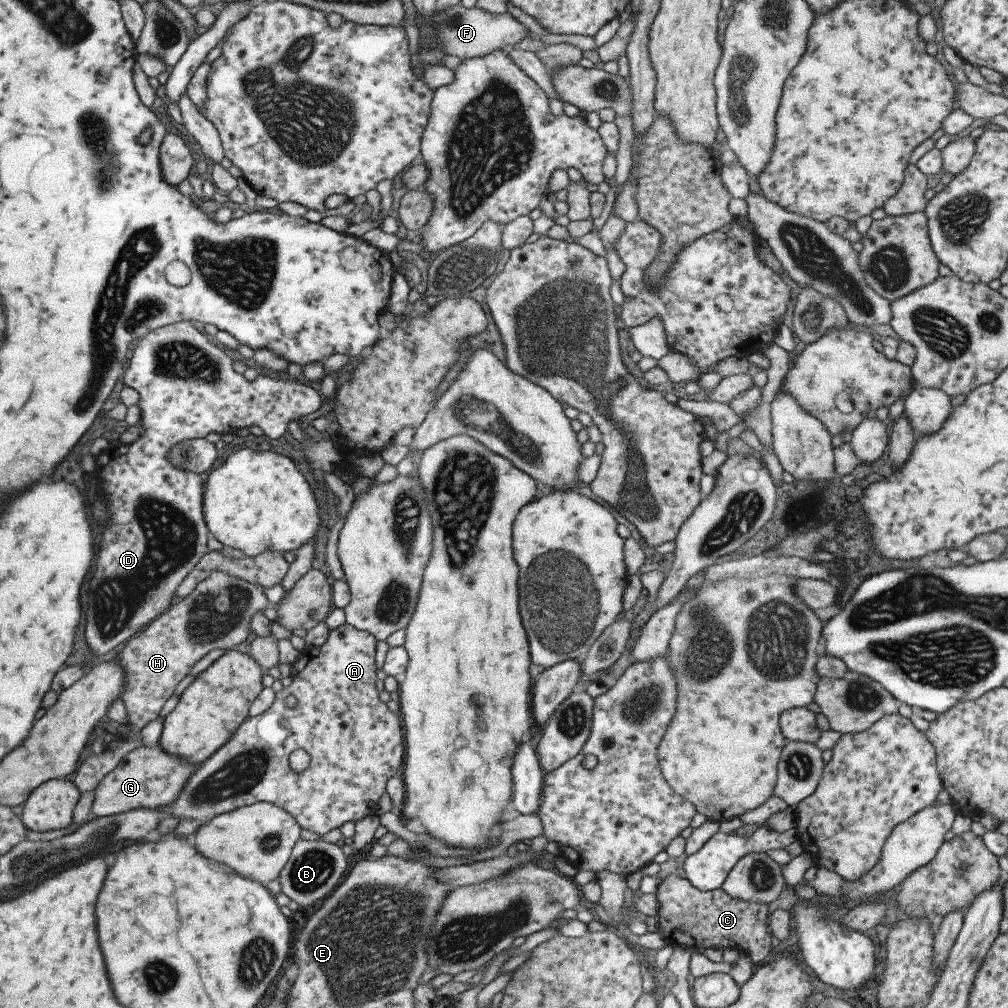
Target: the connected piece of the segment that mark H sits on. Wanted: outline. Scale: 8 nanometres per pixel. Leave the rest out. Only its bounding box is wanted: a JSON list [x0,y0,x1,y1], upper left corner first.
[72,571,269,794]

